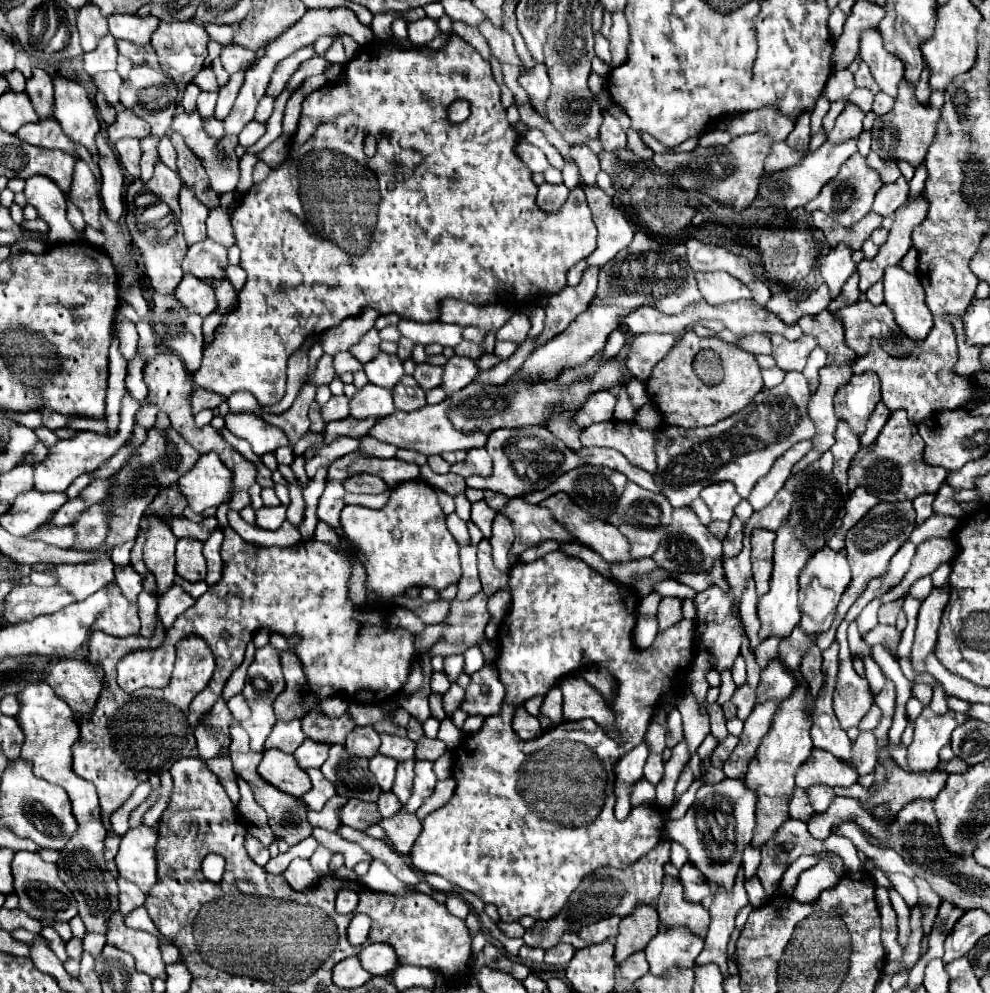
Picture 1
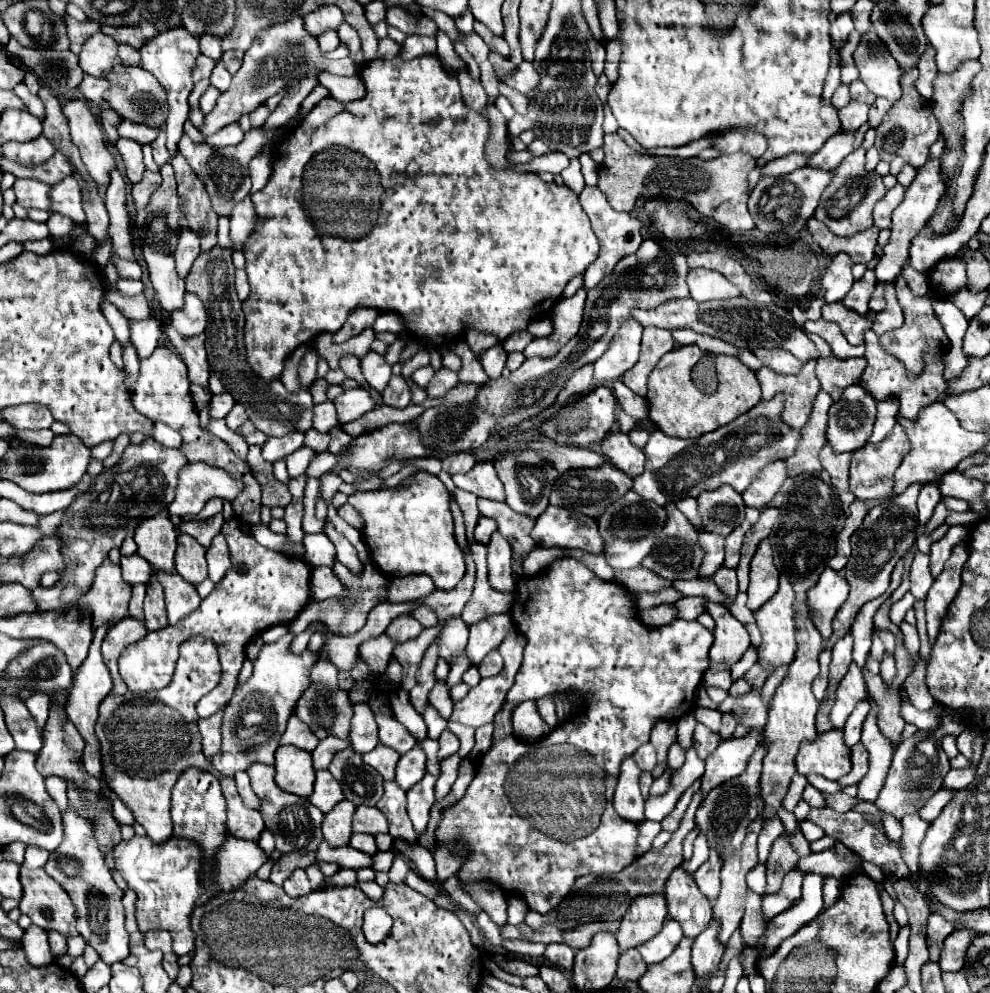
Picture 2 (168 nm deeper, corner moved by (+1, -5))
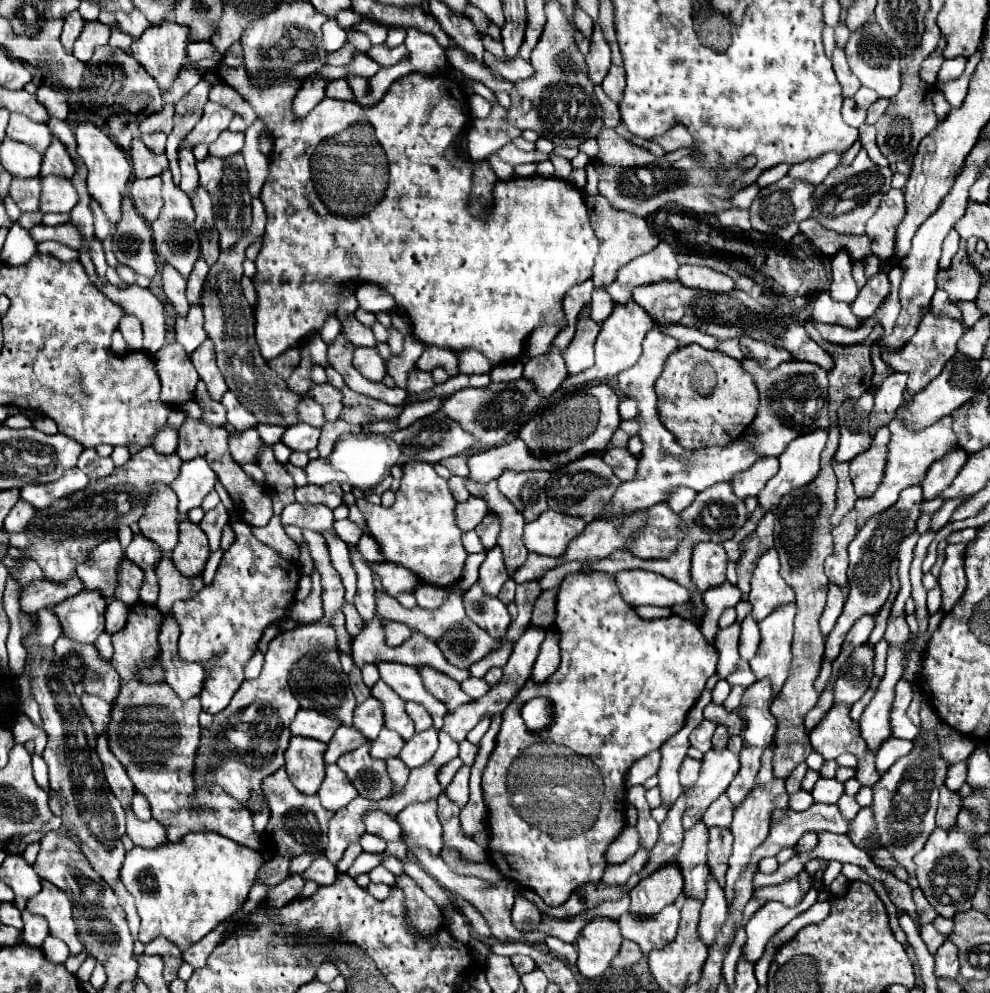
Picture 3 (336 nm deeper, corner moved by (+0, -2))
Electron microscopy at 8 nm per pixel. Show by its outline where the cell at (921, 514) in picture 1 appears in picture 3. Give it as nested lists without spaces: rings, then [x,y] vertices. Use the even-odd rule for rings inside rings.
[[[957,448],[953,452],[949,452],[947,456],[943,456],[941,460],[935,460],[929,466],[927,478],[921,482],[923,488],[923,500],[933,500],[937,498],[945,488],[949,488],[949,484],[953,482],[953,478],[957,476],[957,472],[963,468],[967,460],[967,452]]]

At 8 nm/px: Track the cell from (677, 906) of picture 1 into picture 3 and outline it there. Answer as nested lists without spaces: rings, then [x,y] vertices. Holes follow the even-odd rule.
[[[697,822],[691,830],[685,832],[683,846],[677,854],[677,866],[685,880],[683,894],[687,898],[705,900],[709,866],[707,866],[707,828],[703,826],[703,822]]]

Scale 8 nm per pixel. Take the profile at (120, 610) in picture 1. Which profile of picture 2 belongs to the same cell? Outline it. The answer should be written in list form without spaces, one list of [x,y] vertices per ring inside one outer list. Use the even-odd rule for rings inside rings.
[[[108,557],[96,567],[94,581],[84,593],[80,607],[90,609],[92,625],[100,627],[106,621],[120,621],[128,613],[128,599],[132,591],[130,585],[122,579],[120,565]]]

